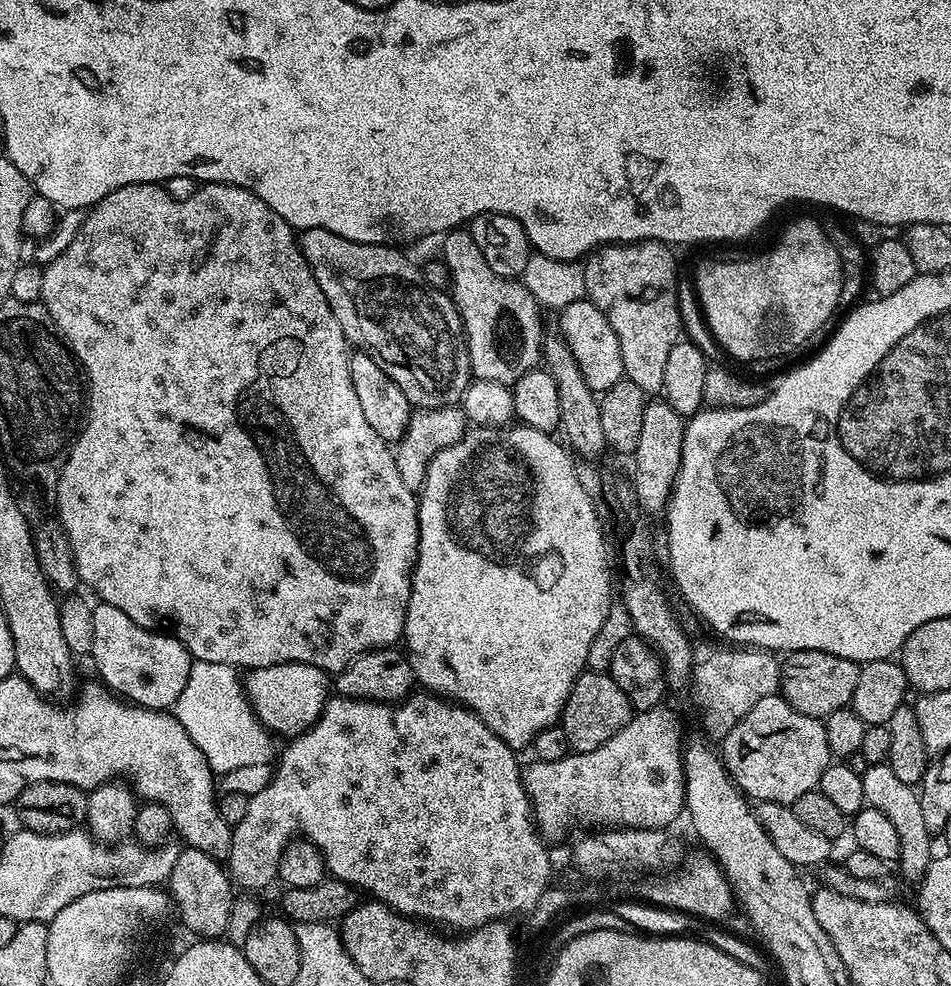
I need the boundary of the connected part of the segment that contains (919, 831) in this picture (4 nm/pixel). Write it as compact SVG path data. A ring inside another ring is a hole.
M886 762L869 764L868 768L860 773L860 777L865 805L882 810L882 814L886 814L898 829L898 838L902 842L898 867L913 878L923 876L934 859L934 851L932 852L934 834L926 826L926 817L922 814L917 789L913 785L902 782L902 778L898 778L898 774L894 774L894 770Z

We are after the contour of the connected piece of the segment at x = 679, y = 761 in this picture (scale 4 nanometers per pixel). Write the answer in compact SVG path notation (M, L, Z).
M659 704L633 715L630 723L607 739L597 750L573 753L562 759L537 760L521 771L524 788L532 800L533 816L545 839L564 835L572 824L667 829L686 808L684 799L684 737L675 712Z

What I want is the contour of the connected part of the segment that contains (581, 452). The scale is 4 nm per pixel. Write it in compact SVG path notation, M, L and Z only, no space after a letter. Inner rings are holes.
M548 334L544 337L542 349L543 367L554 378L558 386L558 400L560 406L559 431L564 432L563 439L570 445L571 451L577 457L593 462L599 461L599 456L606 452L608 443L606 434L602 434L602 414L597 393L582 378L582 370L578 370L578 362L570 350L570 346L559 334Z

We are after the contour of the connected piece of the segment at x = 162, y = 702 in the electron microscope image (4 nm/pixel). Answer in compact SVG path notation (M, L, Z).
M100 602L92 609L94 614L94 657L96 668L100 671L99 679L117 697L142 708L168 710L173 707L186 687L186 678L194 663L182 641L171 634L159 630L138 626L118 606Z

